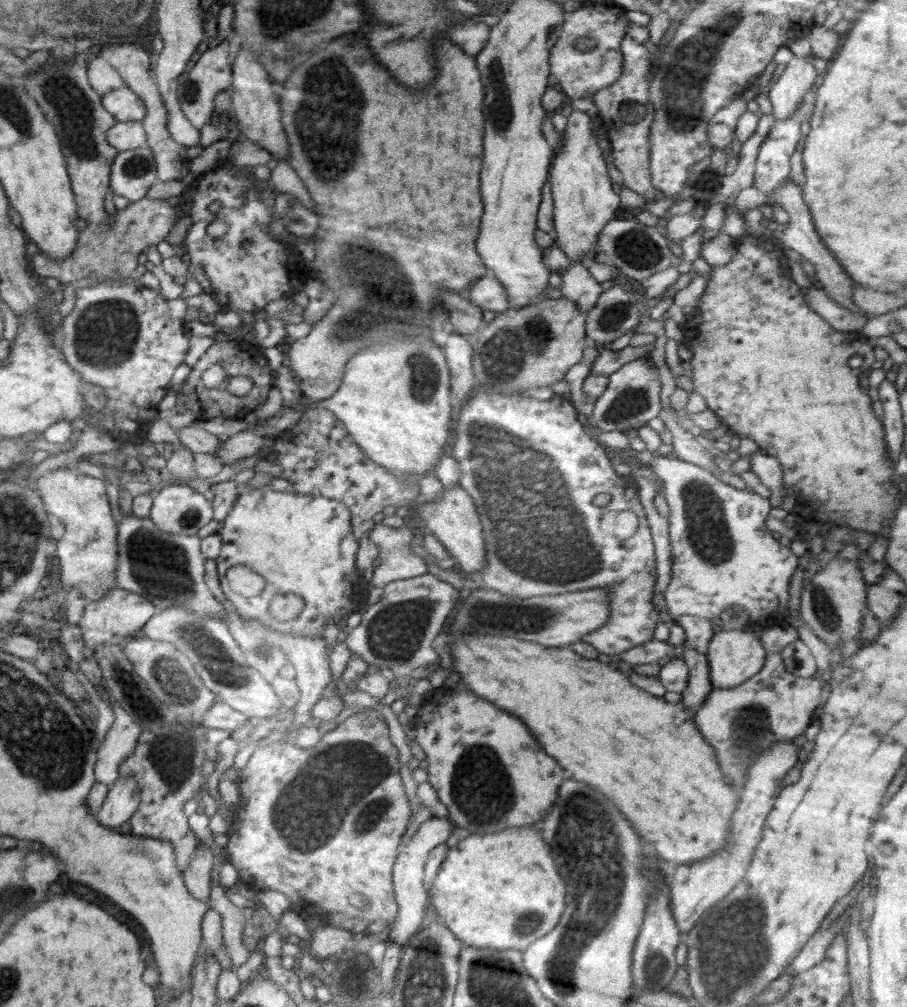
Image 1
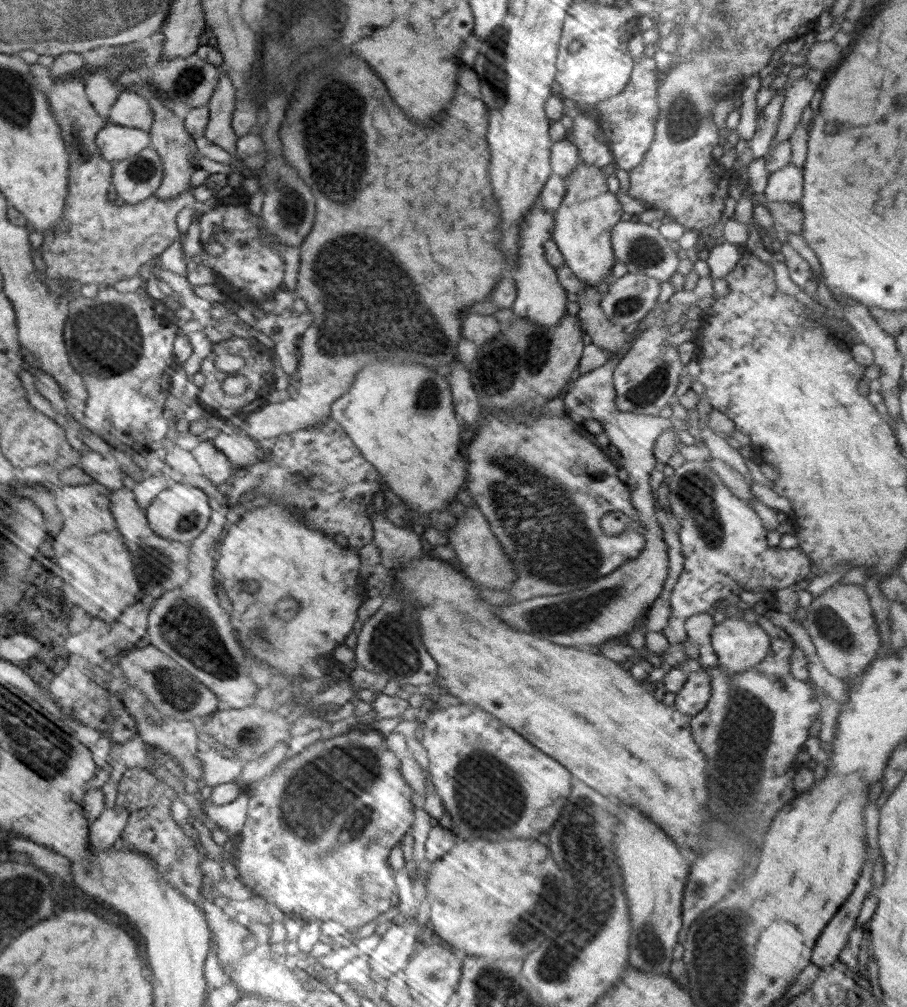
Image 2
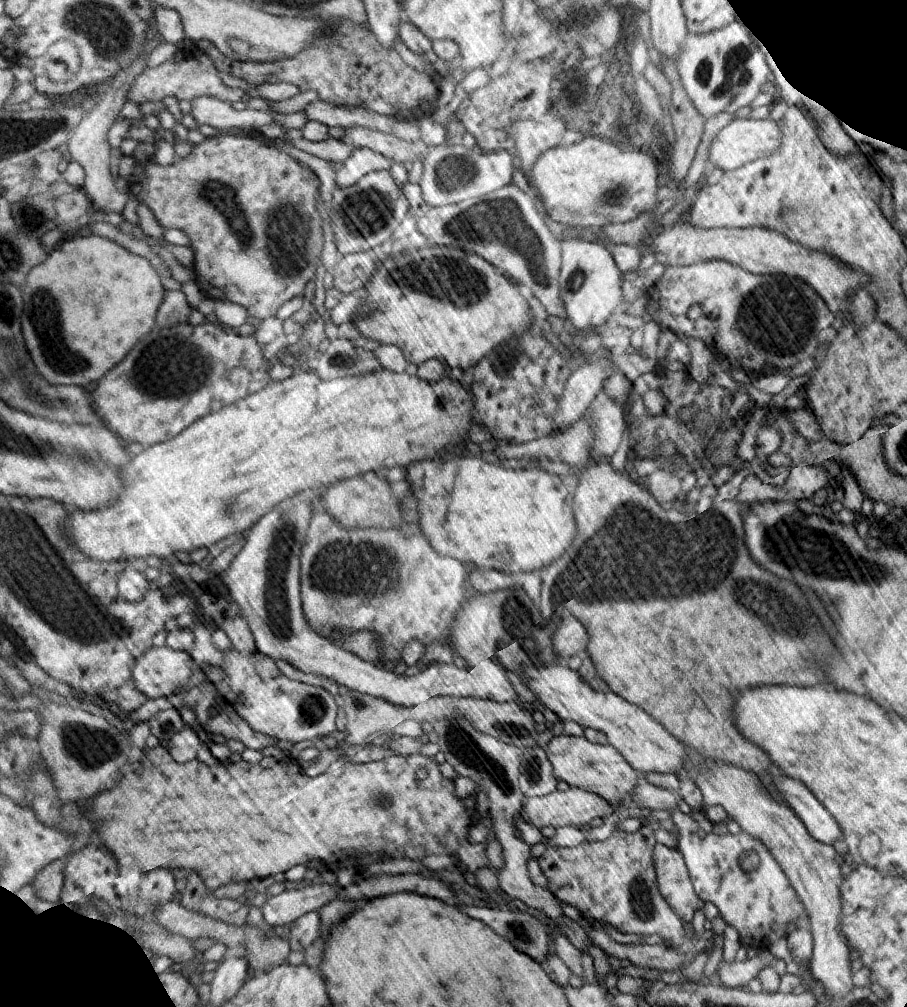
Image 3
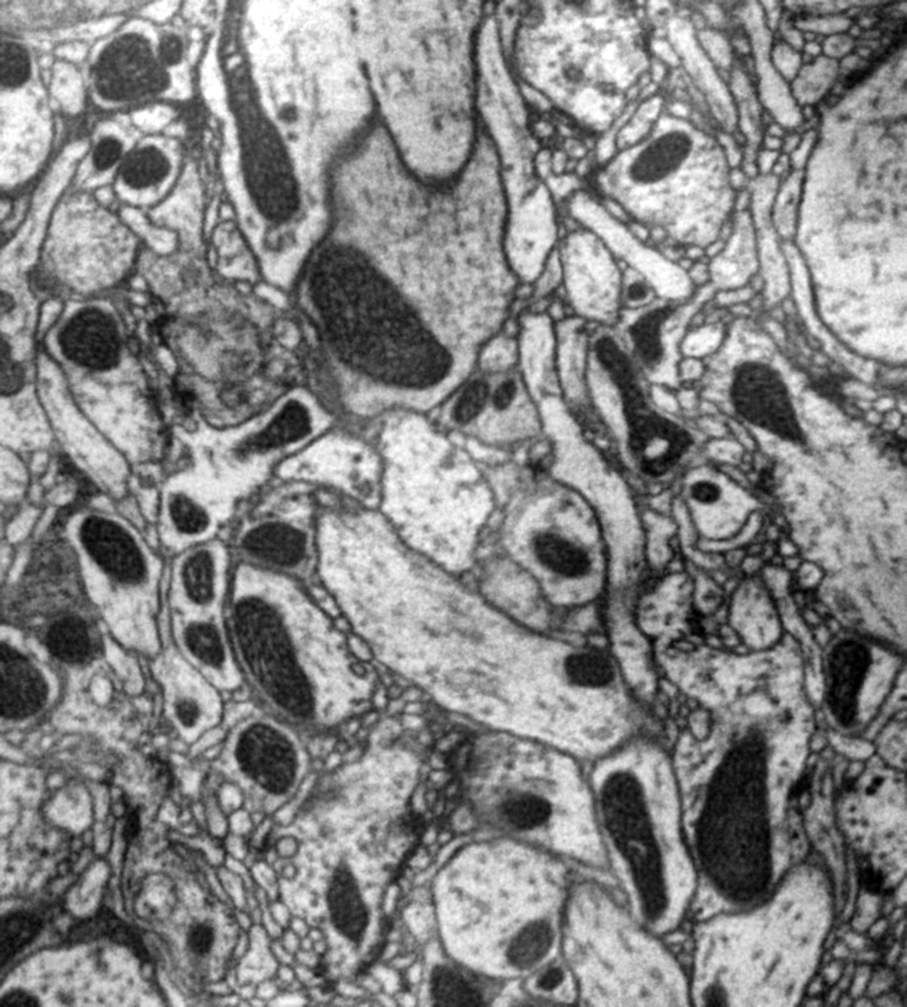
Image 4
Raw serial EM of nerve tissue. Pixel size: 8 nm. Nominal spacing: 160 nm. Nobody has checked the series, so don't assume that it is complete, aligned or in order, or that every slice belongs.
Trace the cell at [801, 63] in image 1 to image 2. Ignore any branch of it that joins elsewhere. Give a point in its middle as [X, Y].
[796, 99]

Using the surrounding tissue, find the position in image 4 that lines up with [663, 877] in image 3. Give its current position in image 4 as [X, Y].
[638, 139]

